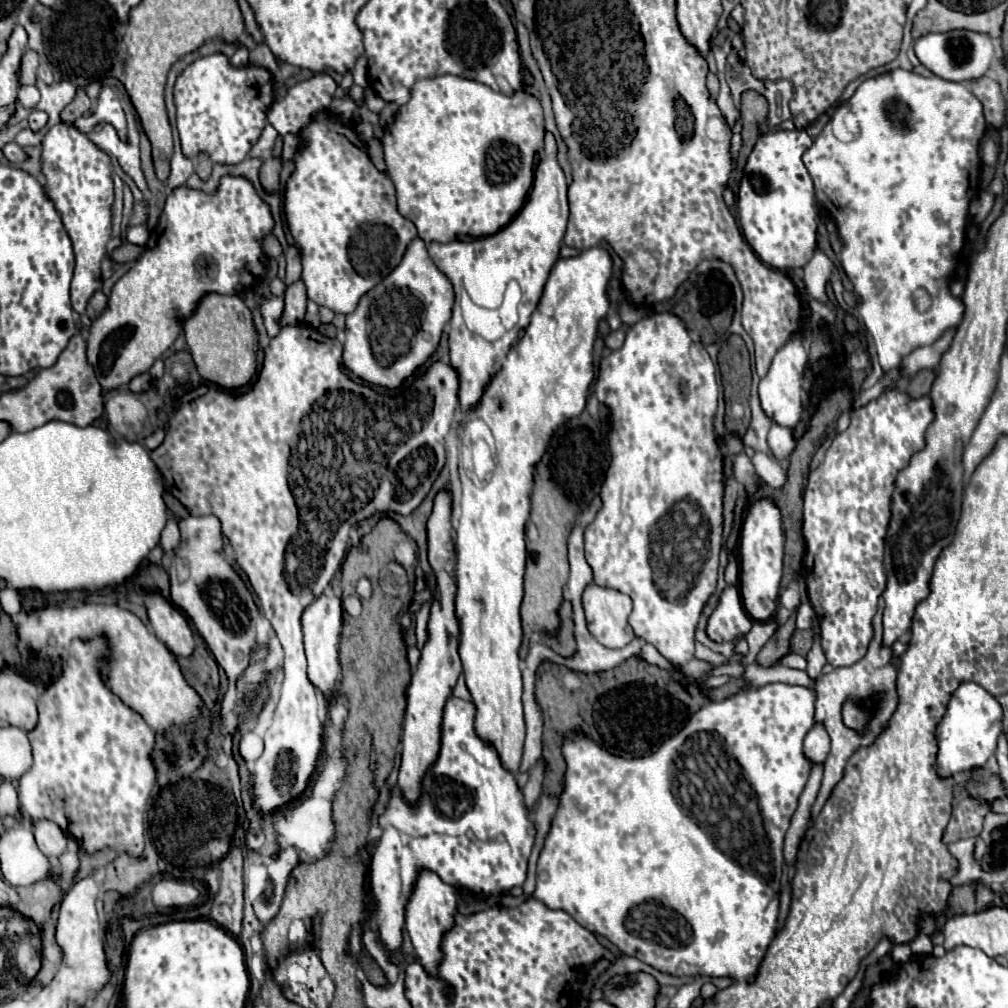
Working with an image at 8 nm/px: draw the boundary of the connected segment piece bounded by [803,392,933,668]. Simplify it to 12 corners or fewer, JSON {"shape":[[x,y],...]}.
{"shape":[[927,396],[853,412],[803,492],[803,568],[833,668],[867,652],[895,476]]}

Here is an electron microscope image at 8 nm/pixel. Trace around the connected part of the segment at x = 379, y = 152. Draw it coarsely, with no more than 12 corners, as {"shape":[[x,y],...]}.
{"shape":[[377,138],[367,142],[373,164],[385,172],[383,148]]}

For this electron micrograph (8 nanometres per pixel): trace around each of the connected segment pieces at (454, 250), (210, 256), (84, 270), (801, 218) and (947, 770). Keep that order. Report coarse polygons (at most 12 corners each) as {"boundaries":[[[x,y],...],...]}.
{"boundaries":[[[545,132],[545,156],[521,212],[497,234],[429,256],[475,304],[497,308],[521,286],[529,324],[559,258],[567,182]],[[245,178],[171,190],[89,328],[101,390],[147,372],[203,294],[265,274]],[[73,124],[41,140],[45,194],[75,250],[71,306],[101,288],[113,162]],[[805,130],[761,134],[739,184],[745,240],[793,272],[815,252]],[[961,684],[937,726],[941,776],[981,766],[997,750],[1003,708]]]}

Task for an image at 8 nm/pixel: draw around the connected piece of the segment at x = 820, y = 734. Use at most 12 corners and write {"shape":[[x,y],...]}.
{"shape":[[823,724],[813,726],[803,742],[811,764],[829,754],[829,736]]}

